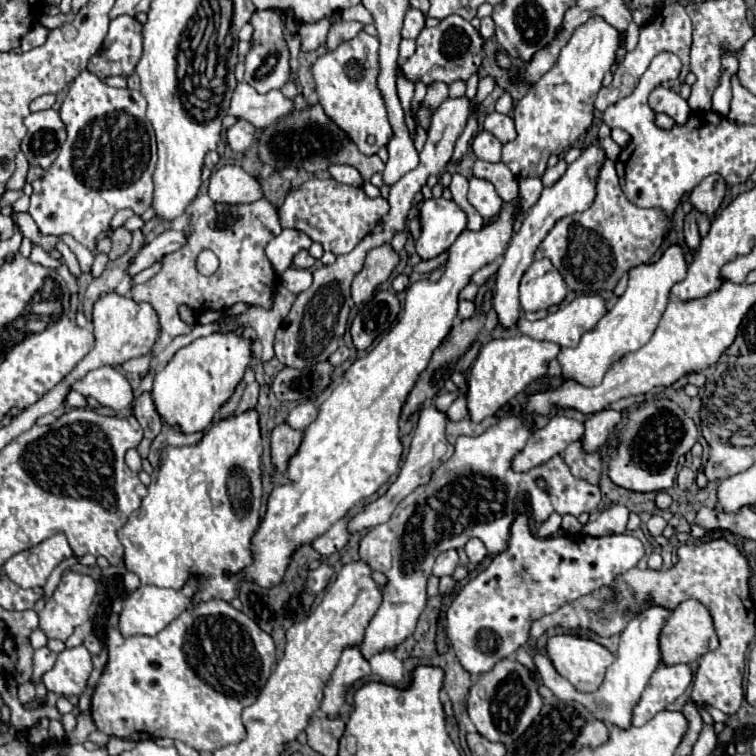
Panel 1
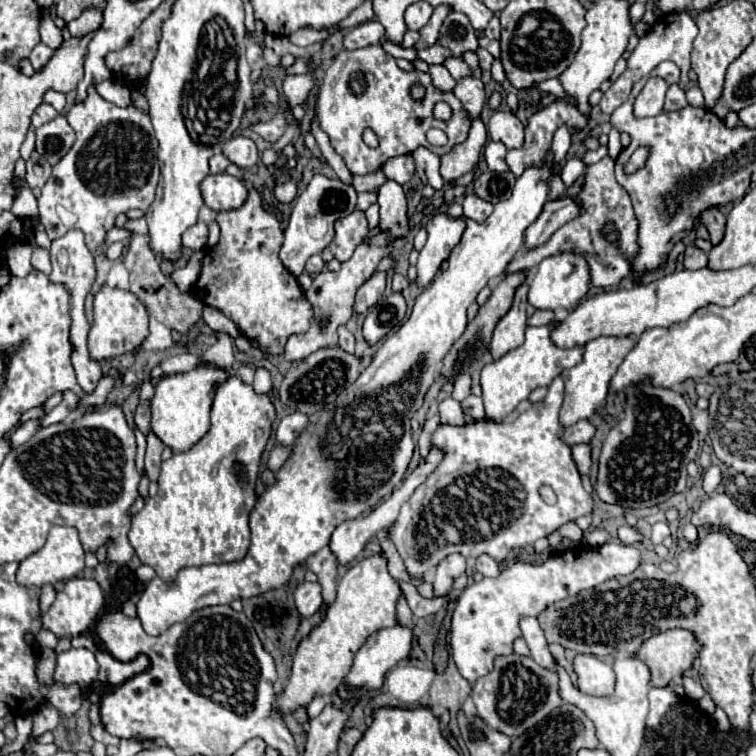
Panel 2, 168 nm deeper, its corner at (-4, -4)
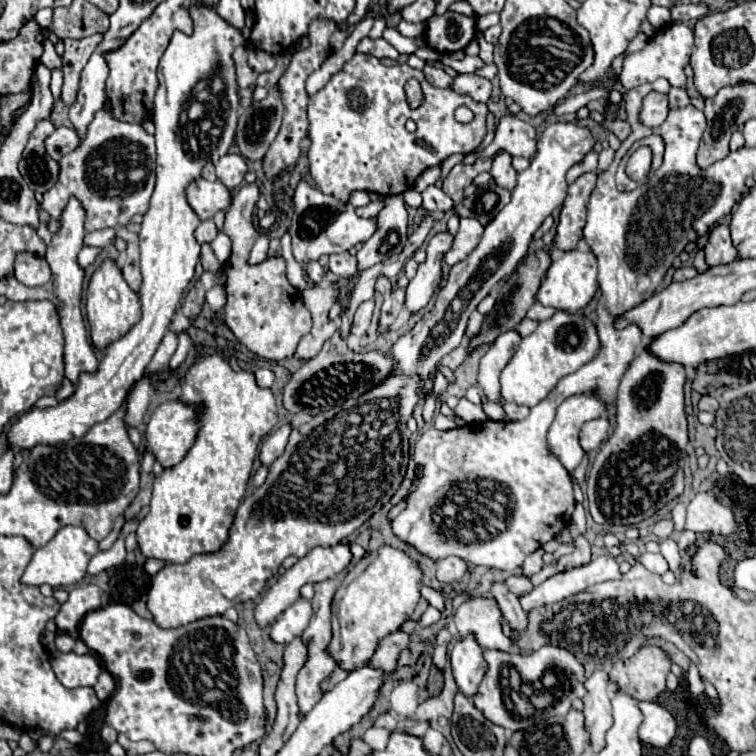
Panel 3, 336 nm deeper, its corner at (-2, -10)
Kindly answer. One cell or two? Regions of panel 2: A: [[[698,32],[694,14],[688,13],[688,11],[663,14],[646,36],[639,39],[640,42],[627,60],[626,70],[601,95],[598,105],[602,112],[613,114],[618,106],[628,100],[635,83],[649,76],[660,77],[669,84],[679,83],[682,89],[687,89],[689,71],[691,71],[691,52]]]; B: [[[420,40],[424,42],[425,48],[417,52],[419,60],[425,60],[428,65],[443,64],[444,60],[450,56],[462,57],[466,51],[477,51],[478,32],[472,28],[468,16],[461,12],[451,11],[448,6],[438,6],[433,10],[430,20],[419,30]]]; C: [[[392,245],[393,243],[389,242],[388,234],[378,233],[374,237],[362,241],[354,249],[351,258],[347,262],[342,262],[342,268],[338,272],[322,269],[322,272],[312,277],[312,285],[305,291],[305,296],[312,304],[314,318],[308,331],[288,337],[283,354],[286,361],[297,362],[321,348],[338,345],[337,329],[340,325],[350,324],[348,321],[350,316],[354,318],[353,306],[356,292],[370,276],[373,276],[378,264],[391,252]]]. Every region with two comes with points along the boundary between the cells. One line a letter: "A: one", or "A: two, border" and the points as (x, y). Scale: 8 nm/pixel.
A: two, border (650, 75), (662, 61), (668, 60), (679, 69), (679, 82)
B: two, border (451, 11), (442, 21), (437, 39), (432, 45), (425, 47)
C: one

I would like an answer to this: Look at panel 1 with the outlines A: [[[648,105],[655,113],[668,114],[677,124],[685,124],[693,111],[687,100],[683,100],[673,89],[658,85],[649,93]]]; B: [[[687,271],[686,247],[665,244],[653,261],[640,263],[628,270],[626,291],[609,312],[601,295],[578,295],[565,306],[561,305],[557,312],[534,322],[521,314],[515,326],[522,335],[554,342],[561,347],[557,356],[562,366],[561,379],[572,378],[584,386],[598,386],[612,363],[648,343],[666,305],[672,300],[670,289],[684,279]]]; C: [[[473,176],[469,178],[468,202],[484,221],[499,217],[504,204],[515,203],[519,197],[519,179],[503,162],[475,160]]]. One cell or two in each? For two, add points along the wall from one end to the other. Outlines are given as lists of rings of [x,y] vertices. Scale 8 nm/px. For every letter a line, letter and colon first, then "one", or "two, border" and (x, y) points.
A: one
B: two, border (607, 312), (574, 346), (561, 347)
C: two, border (473, 176), (476, 175), (487, 179), (494, 186), (495, 191), (504, 203)

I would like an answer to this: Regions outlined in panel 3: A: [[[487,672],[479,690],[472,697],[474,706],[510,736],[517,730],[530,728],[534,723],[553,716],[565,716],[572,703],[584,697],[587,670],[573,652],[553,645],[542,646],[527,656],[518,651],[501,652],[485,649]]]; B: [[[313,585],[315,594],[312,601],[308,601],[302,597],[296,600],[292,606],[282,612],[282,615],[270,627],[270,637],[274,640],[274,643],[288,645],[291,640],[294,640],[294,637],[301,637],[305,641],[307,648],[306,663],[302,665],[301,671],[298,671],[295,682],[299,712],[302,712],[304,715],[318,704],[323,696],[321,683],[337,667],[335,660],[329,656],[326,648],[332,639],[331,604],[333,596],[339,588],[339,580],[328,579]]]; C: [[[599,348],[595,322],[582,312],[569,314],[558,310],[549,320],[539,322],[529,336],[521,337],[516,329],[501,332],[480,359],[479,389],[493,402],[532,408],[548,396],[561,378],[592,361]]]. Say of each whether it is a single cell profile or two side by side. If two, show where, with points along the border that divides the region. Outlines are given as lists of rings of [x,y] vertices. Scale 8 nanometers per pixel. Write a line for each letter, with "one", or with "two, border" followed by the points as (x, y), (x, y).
A: one
B: two, border (311, 601), (312, 613), (307, 625), (300, 634), (301, 636)
C: two, border (521, 337), (517, 348), (498, 376), (500, 385), (498, 392), (501, 402)

